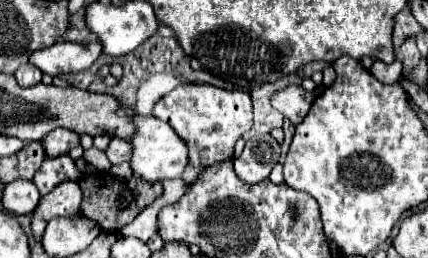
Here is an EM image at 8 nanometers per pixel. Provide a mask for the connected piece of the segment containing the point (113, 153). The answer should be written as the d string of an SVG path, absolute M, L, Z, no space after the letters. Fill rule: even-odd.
M112 138L110 146L106 150L106 156L110 158L110 162L114 164L122 164L130 160L130 142L128 140L120 140L120 138Z

